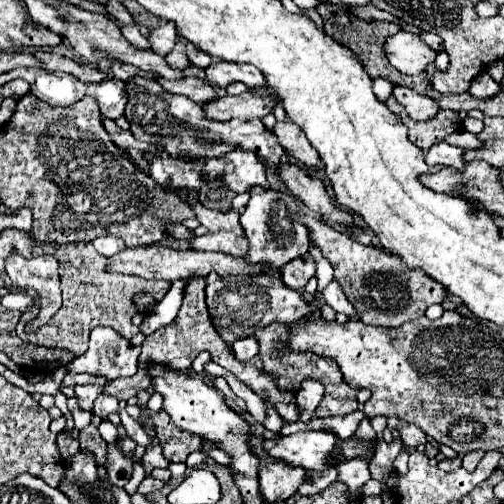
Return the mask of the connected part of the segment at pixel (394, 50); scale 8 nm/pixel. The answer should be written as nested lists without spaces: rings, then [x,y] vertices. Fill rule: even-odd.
[[[404,30],[386,38],[384,52],[388,62],[402,74],[418,74],[426,70],[426,66],[436,58],[436,52],[428,48],[418,34]]]

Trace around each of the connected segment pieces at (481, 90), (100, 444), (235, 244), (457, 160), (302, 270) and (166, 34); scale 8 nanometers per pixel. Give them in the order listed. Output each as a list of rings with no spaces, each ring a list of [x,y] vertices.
[[[482,70],[482,72],[480,72],[476,78],[472,78],[472,82],[470,82],[470,94],[478,96],[478,98],[490,98],[490,96],[494,96],[494,94],[498,94],[498,92],[500,92],[500,84],[494,82],[492,76],[490,76],[486,70]]]
[[[88,426],[88,428],[80,430],[80,438],[78,438],[78,440],[80,440],[80,448],[82,448],[82,450],[94,452],[96,462],[98,462],[98,464],[104,464],[104,460],[106,460],[106,442],[104,442],[104,438],[100,436],[98,428]]]
[[[218,232],[218,234],[204,234],[190,240],[190,248],[204,250],[204,252],[222,252],[236,258],[244,258],[248,252],[246,238],[240,238],[230,232]]]
[[[436,142],[424,156],[424,160],[430,164],[430,166],[452,166],[452,168],[460,168],[464,166],[464,160],[462,160],[462,152],[460,148],[456,146],[450,146],[446,142]]]
[[[304,254],[282,266],[282,280],[294,290],[304,290],[304,286],[314,276],[314,272],[316,272],[314,260],[308,254]]]
[[[164,22],[158,28],[154,28],[148,36],[148,42],[154,52],[158,52],[160,56],[166,56],[174,48],[174,42],[176,42],[174,22]]]

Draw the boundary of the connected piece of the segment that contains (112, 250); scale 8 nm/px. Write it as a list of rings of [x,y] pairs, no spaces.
[[[102,236],[102,238],[96,238],[92,244],[98,250],[98,254],[102,254],[104,258],[112,258],[114,254],[118,254],[126,248],[122,238],[116,238],[116,236]]]

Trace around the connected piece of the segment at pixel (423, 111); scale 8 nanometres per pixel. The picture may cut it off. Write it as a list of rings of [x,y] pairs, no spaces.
[[[394,86],[394,98],[406,108],[406,114],[412,120],[434,118],[434,114],[438,114],[438,110],[440,110],[432,98],[418,94],[406,86]]]

